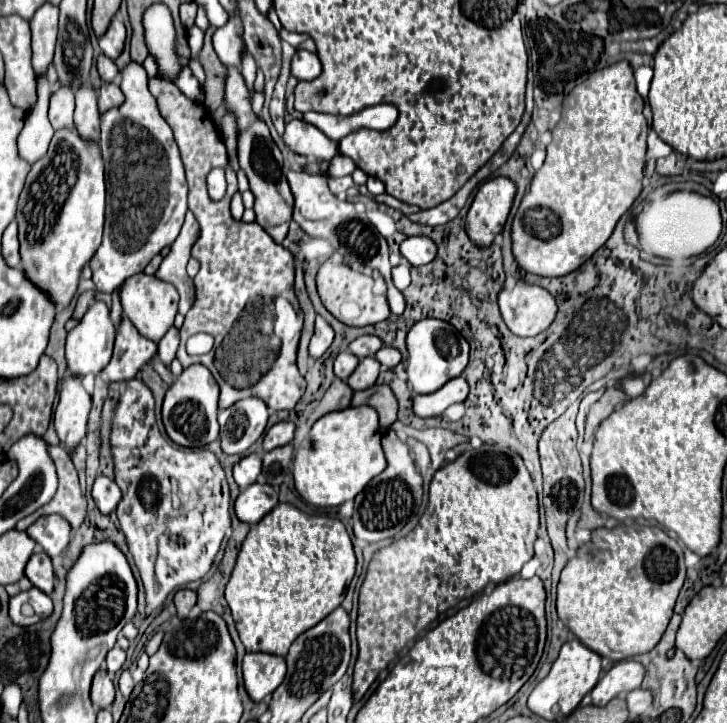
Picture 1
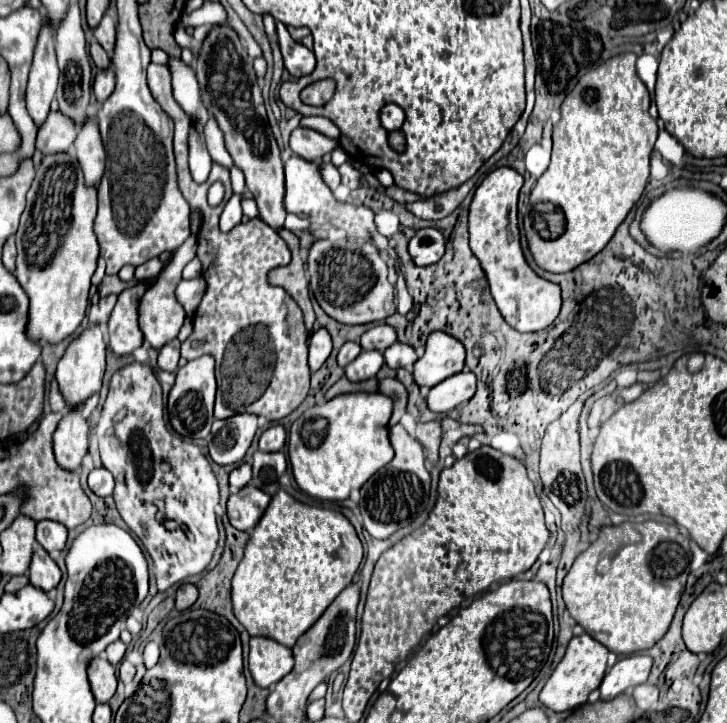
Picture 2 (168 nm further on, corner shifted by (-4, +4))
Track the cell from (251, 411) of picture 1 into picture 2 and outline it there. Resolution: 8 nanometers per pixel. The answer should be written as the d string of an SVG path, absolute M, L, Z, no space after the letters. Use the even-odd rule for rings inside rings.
M240 412L228 420L214 420L208 442L210 458L220 466L240 462L246 456L256 430L258 416L252 412Z

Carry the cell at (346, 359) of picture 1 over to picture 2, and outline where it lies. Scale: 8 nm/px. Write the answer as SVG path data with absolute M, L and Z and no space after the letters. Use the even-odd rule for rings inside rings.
M346 342L338 352L338 366L346 368L360 352L362 352L362 348L360 348L358 342Z

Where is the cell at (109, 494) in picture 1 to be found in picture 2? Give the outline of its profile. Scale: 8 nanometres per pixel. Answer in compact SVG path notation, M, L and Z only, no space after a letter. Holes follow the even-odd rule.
M94 468L88 476L88 486L96 496L112 496L114 492L114 478L106 468Z

